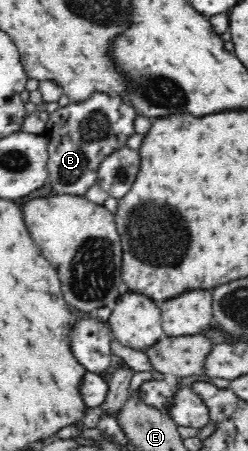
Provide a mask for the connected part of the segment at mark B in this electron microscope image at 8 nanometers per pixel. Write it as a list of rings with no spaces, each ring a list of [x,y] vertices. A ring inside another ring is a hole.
[[[94,93],[88,102],[71,103],[54,110],[42,133],[49,142],[47,184],[50,189],[54,190],[57,196],[85,196],[88,189],[99,181],[102,161],[117,150],[128,146],[128,139],[136,133],[136,118],[135,108],[126,103],[122,97],[102,93]]]

